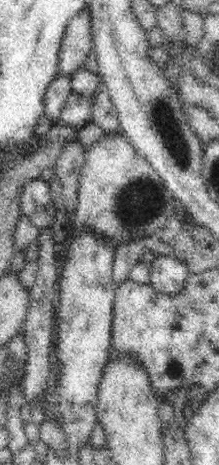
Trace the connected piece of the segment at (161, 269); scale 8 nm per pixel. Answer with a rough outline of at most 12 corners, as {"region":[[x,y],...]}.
{"region":[[172,256],[157,257],[149,273],[153,288],[181,295],[191,275]]}

